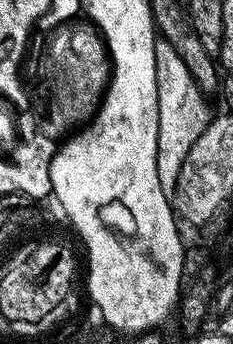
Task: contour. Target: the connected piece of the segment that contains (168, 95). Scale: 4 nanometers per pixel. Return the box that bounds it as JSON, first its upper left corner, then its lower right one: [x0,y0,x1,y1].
[156,39,210,195]

